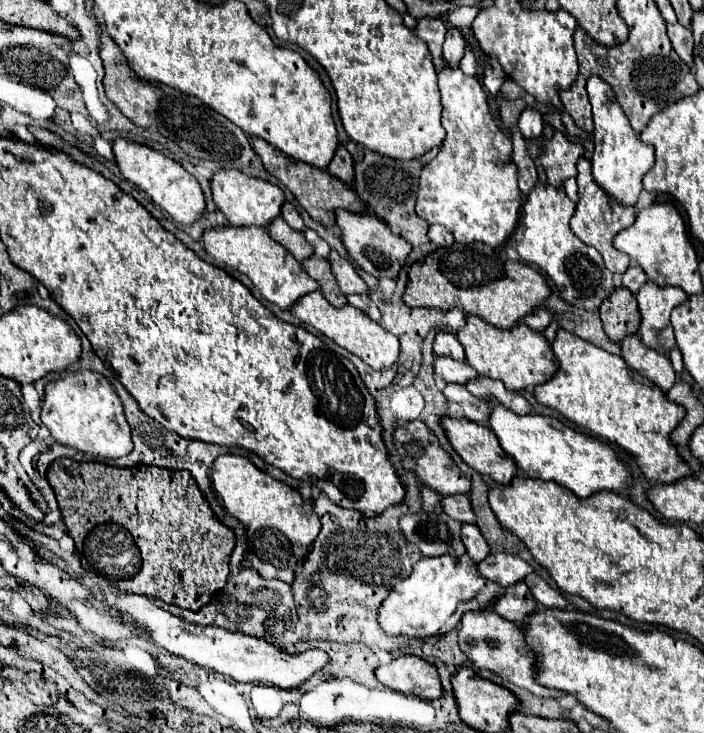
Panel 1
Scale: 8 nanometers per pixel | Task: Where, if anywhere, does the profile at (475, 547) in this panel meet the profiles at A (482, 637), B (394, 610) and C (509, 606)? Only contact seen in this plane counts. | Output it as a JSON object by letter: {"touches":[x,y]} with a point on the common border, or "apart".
{"A":"apart","B":{"touches":[470,557]},"C":"apart"}

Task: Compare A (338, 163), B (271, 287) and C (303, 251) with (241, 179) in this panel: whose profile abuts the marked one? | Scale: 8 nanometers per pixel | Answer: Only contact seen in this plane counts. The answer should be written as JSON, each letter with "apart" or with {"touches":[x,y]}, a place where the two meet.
{"A":"apart","B":{"touches":[246,225]},"C":{"touches":[271,220]}}

